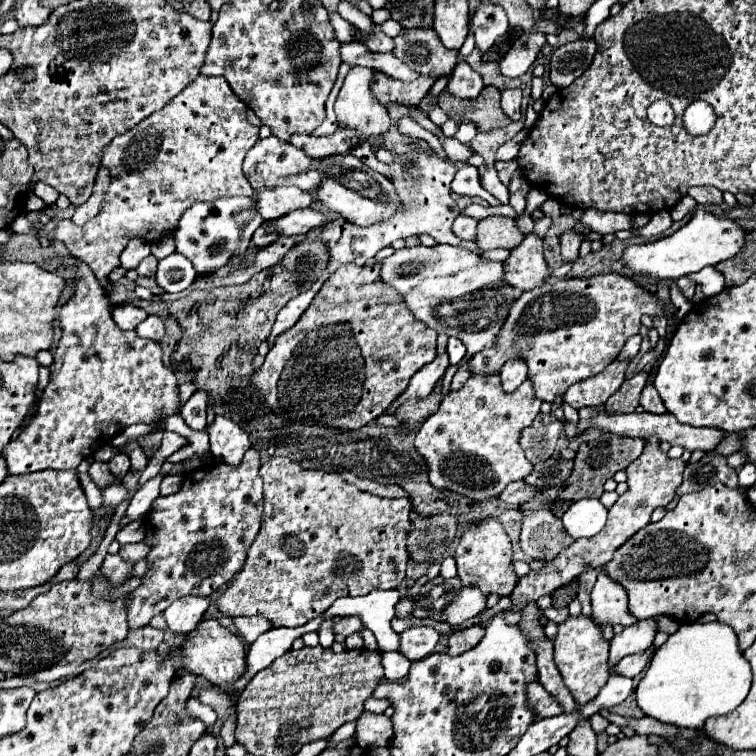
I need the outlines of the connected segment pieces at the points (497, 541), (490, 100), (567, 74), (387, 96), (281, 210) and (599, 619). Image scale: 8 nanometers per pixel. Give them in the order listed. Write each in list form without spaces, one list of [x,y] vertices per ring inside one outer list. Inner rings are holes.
[[[484,519],[482,523],[470,525],[456,549],[456,565],[458,565],[458,577],[464,585],[478,587],[484,595],[496,593],[498,597],[512,595],[514,587],[518,585],[518,575],[512,569],[512,543],[508,535],[504,533],[498,519]]]
[[[484,87],[476,99],[458,99],[448,91],[442,91],[438,105],[454,121],[472,121],[478,131],[492,131],[510,123],[500,107],[500,91],[496,87]]]
[[[578,39],[554,49],[550,59],[550,81],[558,89],[568,87],[590,67],[594,53],[596,53],[594,39]]]
[[[374,73],[372,95],[384,107],[388,107],[392,103],[414,107],[428,93],[428,89],[434,85],[434,81],[436,81],[434,77],[418,77],[412,83],[404,83],[404,81],[388,77],[386,73]]]
[[[298,187],[256,191],[256,205],[258,205],[260,215],[266,221],[284,217],[296,209],[308,209],[312,203],[314,203],[314,197],[308,191],[302,191]]]
[[[600,571],[598,581],[592,589],[592,611],[594,611],[594,621],[604,627],[604,625],[634,625],[638,623],[636,617],[630,615],[628,611],[628,593],[626,589],[608,577],[606,571]]]

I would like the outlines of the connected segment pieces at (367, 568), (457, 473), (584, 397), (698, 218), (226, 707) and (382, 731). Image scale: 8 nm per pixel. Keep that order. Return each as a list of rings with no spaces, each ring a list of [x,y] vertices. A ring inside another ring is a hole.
[[[270,457],[260,467],[264,479],[264,519],[260,533],[248,549],[244,569],[232,587],[216,601],[228,617],[266,617],[274,627],[300,627],[320,617],[338,597],[366,595],[372,589],[398,589],[406,577],[406,539],[410,525],[410,499],[382,499],[360,491],[338,473],[302,469],[288,457]]]
[[[498,373],[472,375],[458,391],[444,397],[438,413],[428,417],[416,433],[414,445],[426,459],[430,485],[470,499],[490,499],[510,481],[524,479],[532,473],[532,465],[520,447],[520,433],[532,425],[540,405],[528,379],[516,391],[506,393]]]
[[[612,361],[602,373],[590,377],[588,381],[580,381],[568,389],[564,395],[564,403],[568,403],[574,409],[592,407],[592,405],[604,405],[610,395],[614,395],[620,385],[624,383],[628,363],[624,361]]]
[[[696,209],[690,221],[678,229],[674,235],[662,237],[654,243],[646,245],[630,245],[624,251],[624,265],[632,271],[632,275],[642,275],[648,279],[680,279],[688,273],[696,273],[708,265],[716,265],[740,253],[744,247],[746,231],[728,217],[716,217],[704,209]]]
[[[204,689],[198,697],[202,703],[208,703],[216,709],[218,717],[224,719],[224,727],[220,731],[220,737],[226,747],[232,747],[236,743],[234,729],[236,729],[236,709],[230,701],[230,697],[222,689]]]
[[[368,713],[368,717],[360,717],[356,725],[358,747],[370,751],[374,747],[388,747],[392,741],[392,723],[386,715]]]

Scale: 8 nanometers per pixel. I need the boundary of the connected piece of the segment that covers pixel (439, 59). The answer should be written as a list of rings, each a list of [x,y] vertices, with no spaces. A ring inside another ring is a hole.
[[[402,29],[394,43],[394,55],[420,75],[450,77],[458,63],[458,51],[446,49],[434,29]]]

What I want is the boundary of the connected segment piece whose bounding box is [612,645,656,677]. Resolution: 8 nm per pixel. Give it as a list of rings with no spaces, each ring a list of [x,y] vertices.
[[[652,645],[652,647],[646,649],[644,653],[634,653],[634,655],[624,657],[624,659],[620,661],[620,665],[616,667],[616,671],[612,671],[612,673],[622,675],[622,677],[636,677],[638,673],[644,671],[644,667],[646,667],[646,663],[652,659],[654,651],[656,651],[656,647]]]

